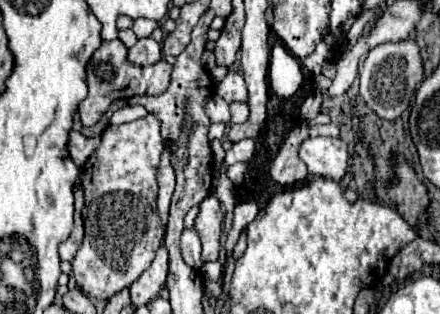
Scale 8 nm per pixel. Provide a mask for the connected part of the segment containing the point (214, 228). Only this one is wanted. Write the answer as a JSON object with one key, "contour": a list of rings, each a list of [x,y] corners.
{"contour":[[[208,194],[208,198],[200,202],[200,212],[194,220],[194,228],[202,240],[202,260],[204,262],[218,260],[222,220],[224,220],[224,214],[220,210],[220,202],[212,194]]]}

